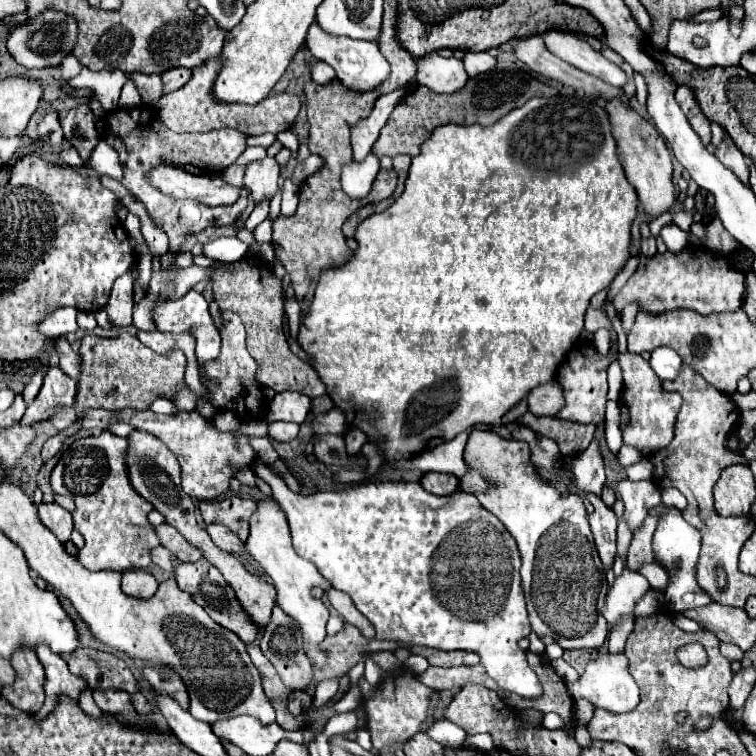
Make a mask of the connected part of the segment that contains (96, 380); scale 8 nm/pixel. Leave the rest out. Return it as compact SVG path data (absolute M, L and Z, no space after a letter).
M123 333L113 339L85 335L81 341L79 355L83 359L83 375L77 385L75 407L103 407L107 411L123 411L123 409L149 409L151 403L159 397L173 397L179 387L185 385L185 365L187 359L183 351L169 351L167 355L159 355L145 347L135 335Z

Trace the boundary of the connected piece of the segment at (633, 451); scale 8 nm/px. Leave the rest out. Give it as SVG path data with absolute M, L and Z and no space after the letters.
M623 443L621 445L621 449L619 449L619 453L615 455L617 457L617 461L619 461L619 465L621 465L621 469L625 471L629 465L633 465L633 463L637 463L637 461L641 461L645 455L637 449L637 447L633 447L633 445L627 445L627 443Z

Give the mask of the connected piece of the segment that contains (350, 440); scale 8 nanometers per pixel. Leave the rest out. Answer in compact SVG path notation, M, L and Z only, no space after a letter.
M349 429L347 433L345 433L345 441L347 441L347 453L349 455L357 455L359 453L359 449L369 441L369 437L361 431L361 429Z

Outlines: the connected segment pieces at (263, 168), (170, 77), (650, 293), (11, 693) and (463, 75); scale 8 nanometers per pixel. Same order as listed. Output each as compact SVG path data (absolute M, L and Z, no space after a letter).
M265 157L261 161L253 161L245 169L245 187L251 189L253 201L261 201L265 197L273 197L279 187L279 165L275 159Z
M173 67L171 71L165 71L161 77L163 77L165 93L171 93L171 91L183 87L189 81L191 69L187 69L187 67Z
M687 245L677 255L657 253L651 259L641 255L639 269L619 291L619 295L613 301L613 307L615 311L623 311L627 303L635 303L641 311L655 313L655 315L673 309L691 309L703 315L713 311L737 311L743 301L743 283L745 283L745 275L731 269L725 257L709 251L707 247Z
M21 649L11 659L17 679L11 687L3 687L1 695L23 713L37 713L45 703L45 671L33 649Z
M431 53L419 59L417 83L431 87L431 91L435 93L455 93L465 87L467 79L469 75L463 67L463 61L455 57L445 59L437 53Z

